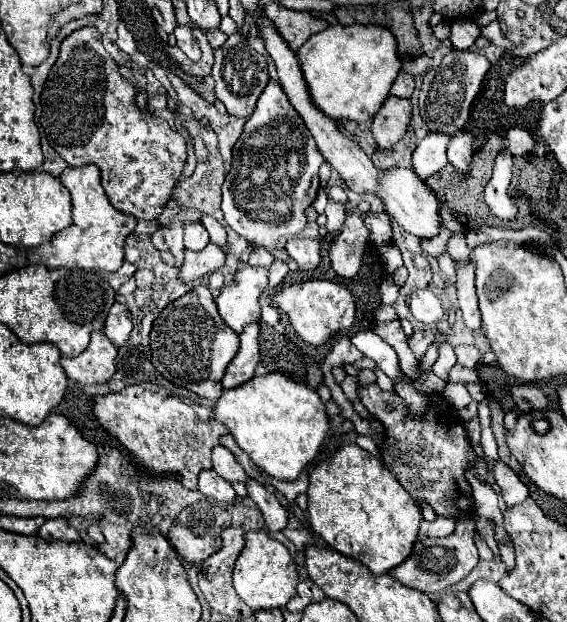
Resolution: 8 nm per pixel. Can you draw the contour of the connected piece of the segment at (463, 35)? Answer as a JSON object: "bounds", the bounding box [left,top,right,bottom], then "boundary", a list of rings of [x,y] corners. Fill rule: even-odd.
{"bounds":[449,18,481,50],"boundary":[[[459,18],[451,24],[451,38],[449,40],[457,50],[469,50],[475,44],[475,40],[479,38],[479,34],[481,34],[481,28],[475,22]]]}

